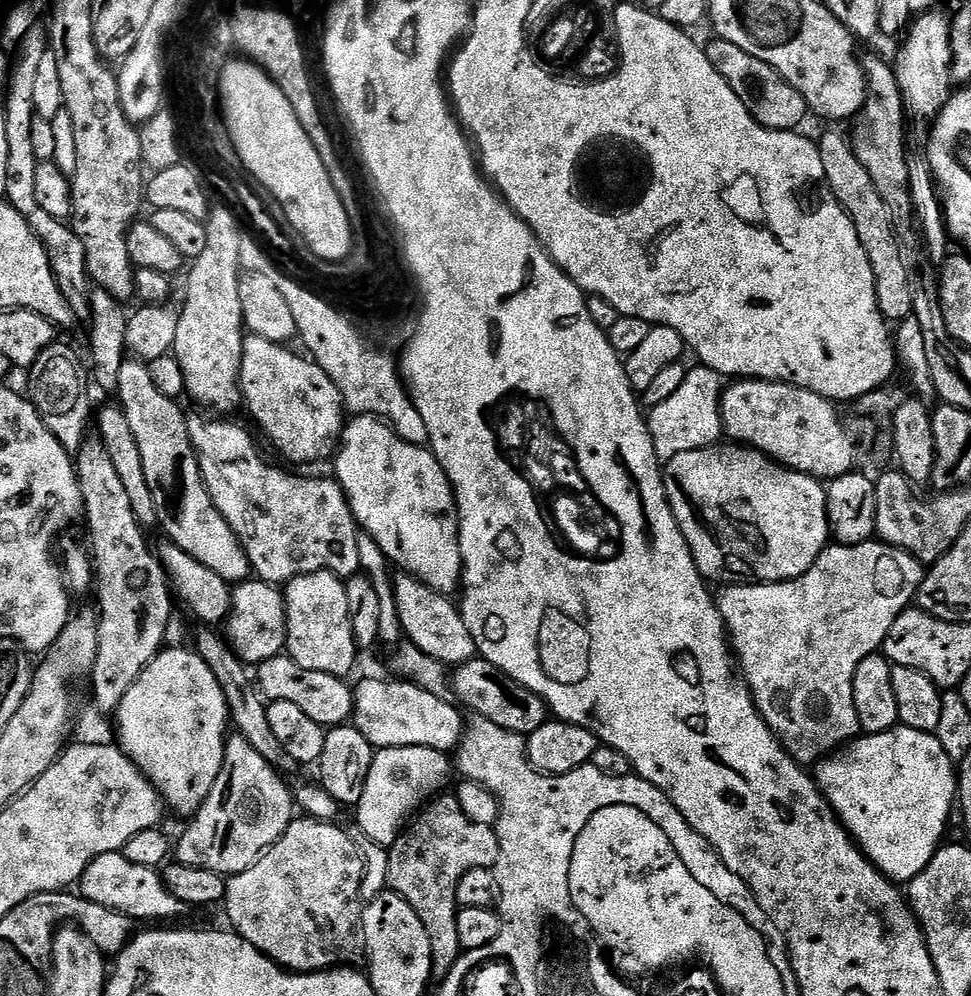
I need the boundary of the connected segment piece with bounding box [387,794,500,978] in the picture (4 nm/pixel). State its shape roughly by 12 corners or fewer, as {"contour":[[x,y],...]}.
{"contour":[[433,799],[387,849],[387,887],[426,934],[434,972],[462,955],[458,882],[495,869],[495,827]]}

